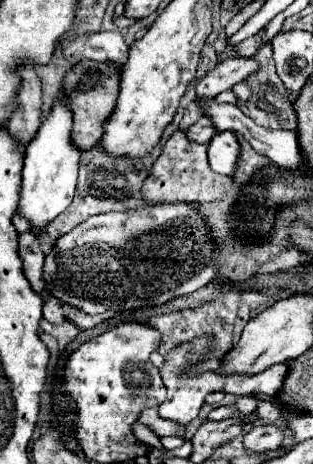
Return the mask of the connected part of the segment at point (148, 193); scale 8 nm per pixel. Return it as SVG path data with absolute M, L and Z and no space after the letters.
M175 130L165 142L161 156L155 160L151 172L147 174L141 194L147 204L159 202L213 202L223 200L225 192L233 186L233 178L217 176L207 162L207 144L197 144L187 138L185 130Z

